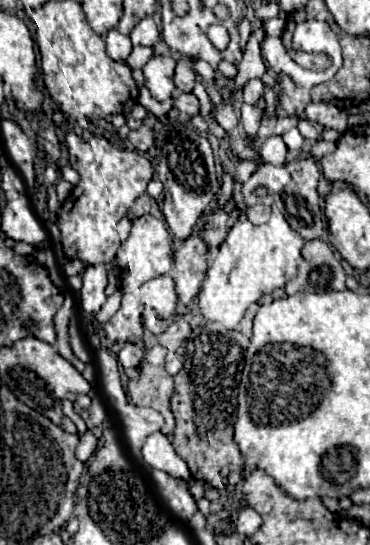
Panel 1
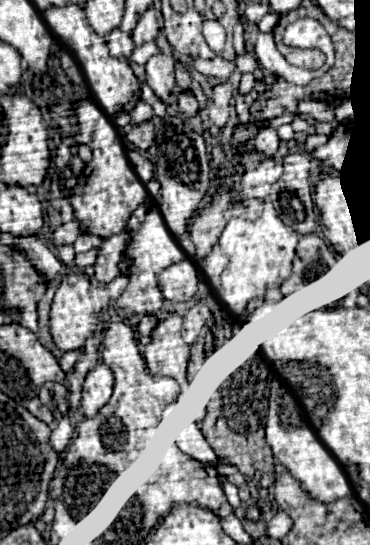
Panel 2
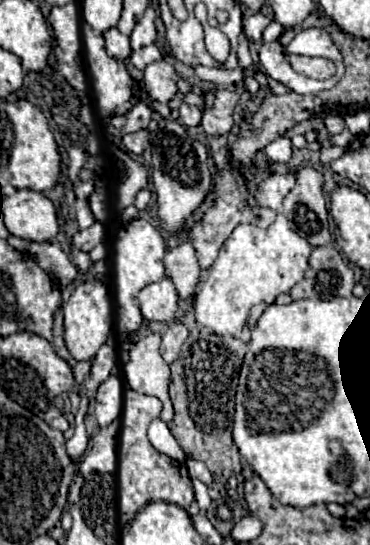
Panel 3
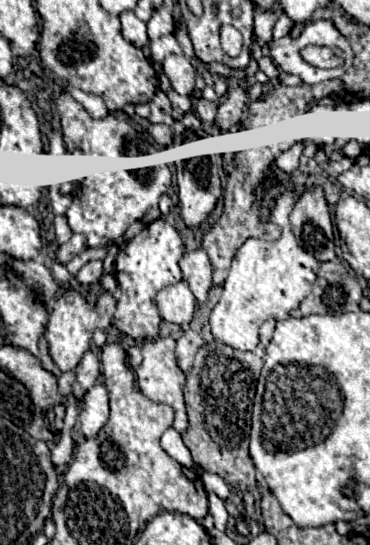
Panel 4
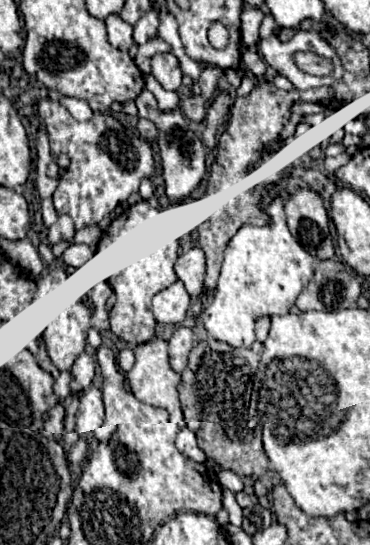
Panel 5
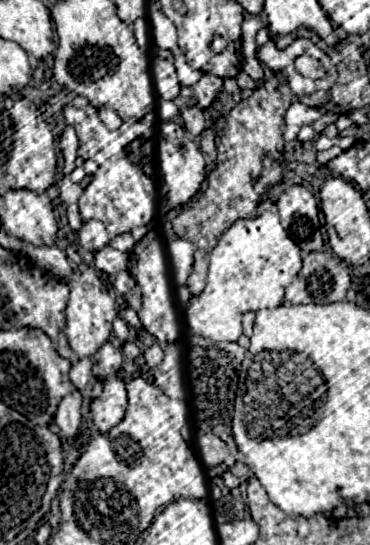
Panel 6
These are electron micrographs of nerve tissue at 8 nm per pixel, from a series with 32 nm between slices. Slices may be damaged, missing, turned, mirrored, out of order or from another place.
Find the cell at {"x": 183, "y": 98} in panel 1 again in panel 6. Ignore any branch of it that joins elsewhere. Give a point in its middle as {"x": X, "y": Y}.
{"x": 194, "y": 121}

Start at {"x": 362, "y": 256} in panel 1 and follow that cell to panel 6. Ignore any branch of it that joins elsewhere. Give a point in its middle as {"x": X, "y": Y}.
{"x": 351, "y": 232}

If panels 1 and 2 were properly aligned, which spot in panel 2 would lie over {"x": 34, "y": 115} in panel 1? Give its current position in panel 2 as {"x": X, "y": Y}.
{"x": 50, "y": 92}

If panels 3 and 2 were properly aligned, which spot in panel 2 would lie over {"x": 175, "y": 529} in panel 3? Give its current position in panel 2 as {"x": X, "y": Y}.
{"x": 201, "y": 532}

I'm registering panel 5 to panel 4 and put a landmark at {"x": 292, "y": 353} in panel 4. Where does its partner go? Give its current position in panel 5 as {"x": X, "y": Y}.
{"x": 289, "y": 347}

